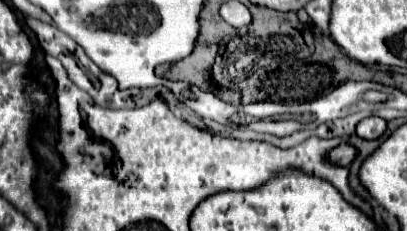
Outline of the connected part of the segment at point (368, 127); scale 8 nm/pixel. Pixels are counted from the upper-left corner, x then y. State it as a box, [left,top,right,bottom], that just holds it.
[357,117,387,139]

